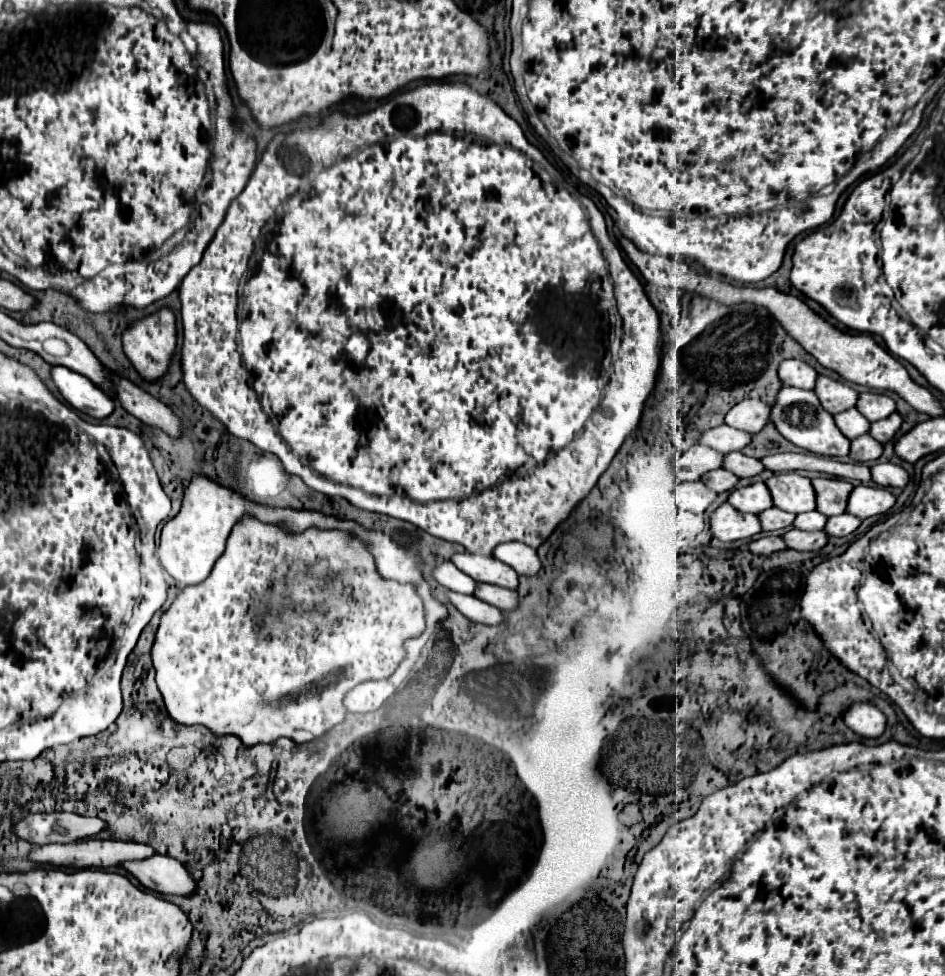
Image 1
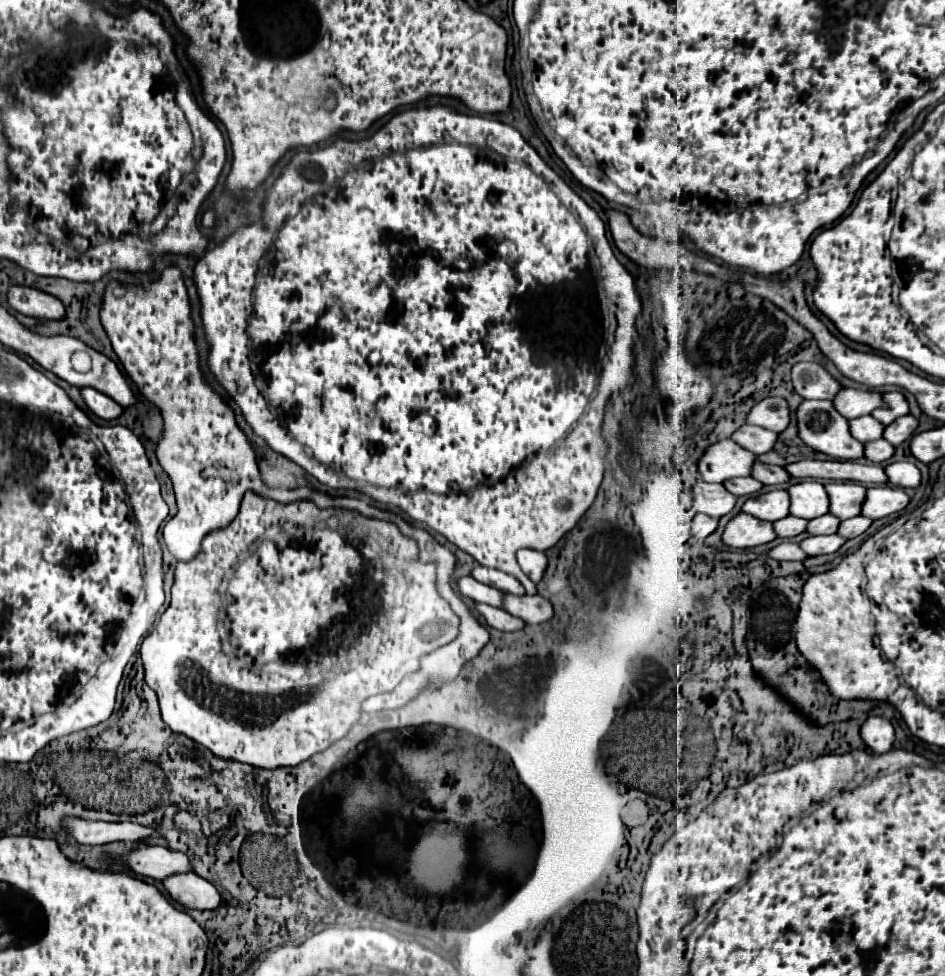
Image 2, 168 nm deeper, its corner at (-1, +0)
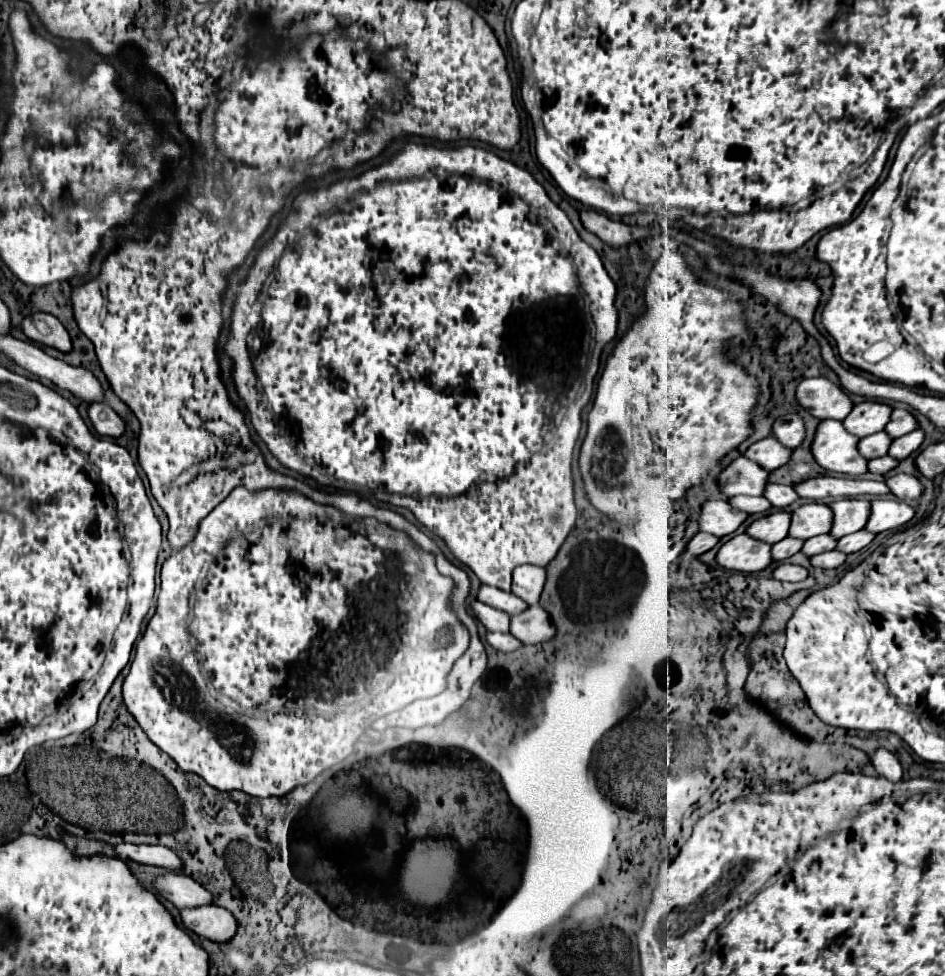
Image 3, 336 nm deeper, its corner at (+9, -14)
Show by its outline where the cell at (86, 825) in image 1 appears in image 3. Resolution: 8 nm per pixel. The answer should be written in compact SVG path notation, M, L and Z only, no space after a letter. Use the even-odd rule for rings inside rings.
M123 843L123 845L117 845L115 849L117 849L117 855L123 859L163 867L167 871L181 871L183 869L183 861L177 857L177 853L169 847L163 847L163 845Z

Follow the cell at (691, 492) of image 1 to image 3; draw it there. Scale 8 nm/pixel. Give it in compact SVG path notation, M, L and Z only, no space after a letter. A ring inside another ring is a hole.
M705 501L701 507L701 519L699 519L699 529L717 537L731 535L741 527L741 523L749 515L743 511L737 511L731 507L727 501Z

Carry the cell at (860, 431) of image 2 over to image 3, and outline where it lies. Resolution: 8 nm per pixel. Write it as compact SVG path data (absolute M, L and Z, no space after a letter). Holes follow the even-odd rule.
M885 431L873 433L873 435L863 437L863 439L859 441L859 453L861 453L865 459L883 457L883 455L887 455L891 441L893 441L893 437L889 437Z

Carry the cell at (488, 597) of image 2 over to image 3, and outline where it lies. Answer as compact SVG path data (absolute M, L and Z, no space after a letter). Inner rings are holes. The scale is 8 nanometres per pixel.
M475 601L473 605L473 611L477 615L477 619L489 629L489 631L499 631L499 633L509 633L509 615L505 611L499 611L499 609L493 609L485 603L479 603Z

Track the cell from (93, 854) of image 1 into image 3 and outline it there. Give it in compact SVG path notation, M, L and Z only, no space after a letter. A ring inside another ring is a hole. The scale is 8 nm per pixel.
M169 871L167 875L157 877L155 885L157 885L157 891L179 909L201 907L201 905L213 903L213 895L203 885L199 885L195 879L183 873Z

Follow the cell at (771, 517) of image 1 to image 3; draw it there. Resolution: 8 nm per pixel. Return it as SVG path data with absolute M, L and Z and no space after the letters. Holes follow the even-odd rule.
M787 537L787 539L783 539L783 541L779 541L779 543L775 543L775 545L771 547L771 555L773 555L775 561L785 561L785 559L789 559L791 555L799 553L801 547L803 547L803 541L801 541L801 539Z

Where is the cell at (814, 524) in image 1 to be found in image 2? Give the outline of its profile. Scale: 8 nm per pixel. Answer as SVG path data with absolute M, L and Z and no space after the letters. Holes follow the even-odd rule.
M825 513L807 523L807 533L809 535L833 535L833 533L837 533L839 523L841 521L837 517L833 517L831 513Z

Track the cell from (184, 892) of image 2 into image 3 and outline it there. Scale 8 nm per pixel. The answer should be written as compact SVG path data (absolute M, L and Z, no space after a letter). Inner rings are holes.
M205 905L195 909L183 909L181 911L183 923L193 933L215 941L215 943L227 943L237 933L237 919L231 911L225 911L217 905Z

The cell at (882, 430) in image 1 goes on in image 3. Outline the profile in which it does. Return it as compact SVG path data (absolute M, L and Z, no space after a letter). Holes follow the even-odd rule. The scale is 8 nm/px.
M917 429L917 431L913 431L913 433L907 433L907 435L903 435L903 437L899 437L899 439L895 439L893 443L891 443L891 447L889 447L889 455L891 457L895 457L895 459L907 459L913 451L917 451L919 449L919 445L925 441L925 431L921 431L921 429Z

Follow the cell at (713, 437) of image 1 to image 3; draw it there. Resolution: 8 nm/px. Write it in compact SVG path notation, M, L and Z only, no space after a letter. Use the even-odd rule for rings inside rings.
M767 437L759 443L753 443L747 449L745 457L749 457L751 461L759 463L761 467L773 471L773 469L779 469L791 461L791 449L783 447L775 437Z

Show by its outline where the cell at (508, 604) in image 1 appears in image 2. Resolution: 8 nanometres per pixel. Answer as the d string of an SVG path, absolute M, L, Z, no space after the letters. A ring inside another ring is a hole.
M503 595L503 609L529 625L537 625L549 621L553 617L553 607L541 595Z

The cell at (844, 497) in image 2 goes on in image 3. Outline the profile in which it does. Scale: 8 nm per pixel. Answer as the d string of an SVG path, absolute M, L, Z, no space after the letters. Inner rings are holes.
M839 499L839 501L833 501L829 507L835 515L833 527L831 527L831 535L835 539L861 531L871 515L869 511L871 505L869 501L863 501L863 499Z

